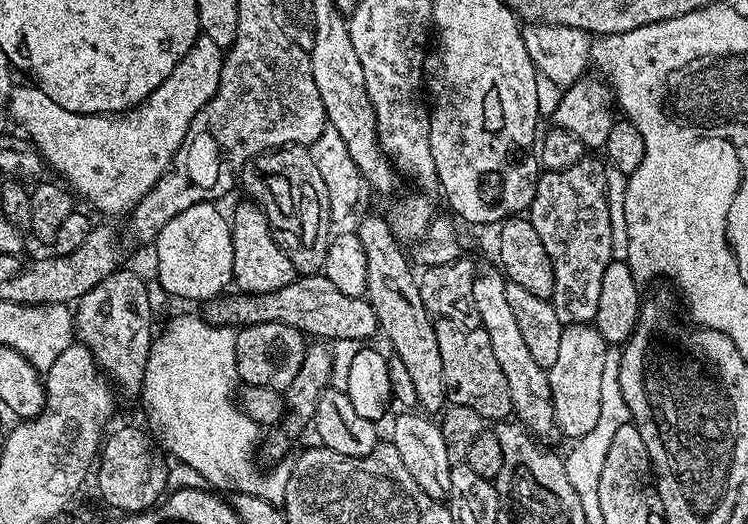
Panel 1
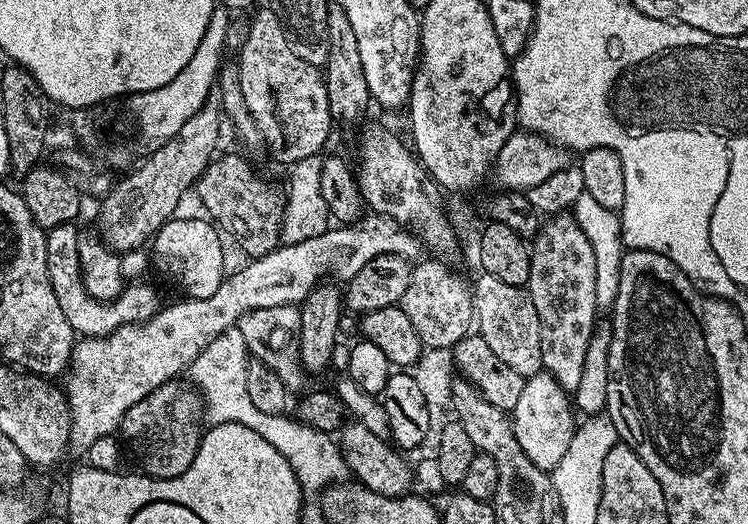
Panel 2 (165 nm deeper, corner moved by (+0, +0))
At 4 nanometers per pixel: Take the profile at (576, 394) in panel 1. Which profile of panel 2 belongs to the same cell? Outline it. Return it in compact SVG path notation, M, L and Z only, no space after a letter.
M541 370L537 376L525 379L518 406L512 408L510 419L514 438L518 438L518 446L522 446L526 458L530 458L534 466L551 470L558 466L558 462L562 462L562 454L566 454L566 446L570 446L570 438L578 427L575 415L577 413L569 393L549 372Z

